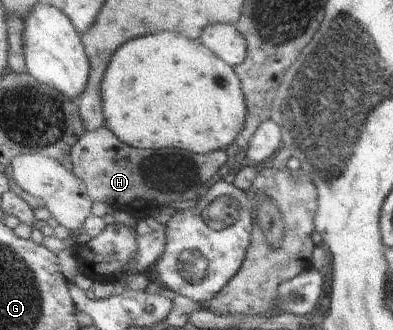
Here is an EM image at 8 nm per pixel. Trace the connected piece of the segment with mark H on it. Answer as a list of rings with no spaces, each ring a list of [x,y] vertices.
[[[107,127],[86,131],[71,150],[72,172],[85,182],[87,194],[94,203],[104,203],[116,209],[131,206],[133,202],[159,202],[169,204],[181,200],[197,200],[204,189],[218,176],[219,168],[231,160],[232,150],[215,150],[211,154],[198,155],[174,148],[138,149],[122,143]]]

